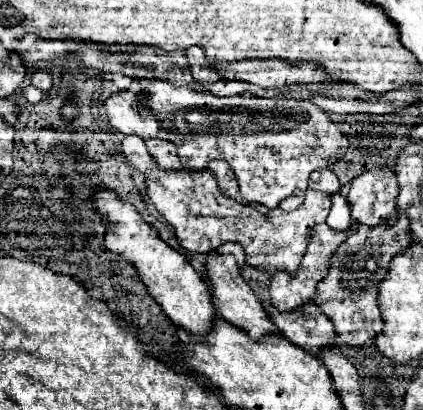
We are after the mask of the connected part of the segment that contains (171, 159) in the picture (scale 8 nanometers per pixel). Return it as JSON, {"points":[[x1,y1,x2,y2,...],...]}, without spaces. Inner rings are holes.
{"points":[[154,139,154,143,148,143,146,147,148,147,148,153,156,157,156,163,162,165,162,169,182,169,182,163,176,153,176,145,162,139]]}

